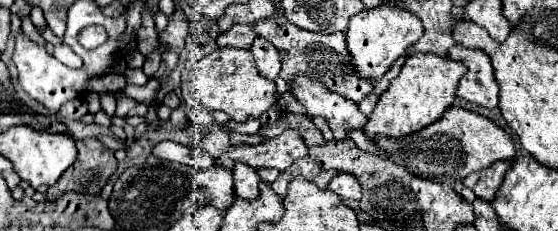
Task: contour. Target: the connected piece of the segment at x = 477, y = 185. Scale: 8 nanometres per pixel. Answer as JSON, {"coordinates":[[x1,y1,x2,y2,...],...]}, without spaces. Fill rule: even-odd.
{"coordinates":[[513,159,495,161,493,165,489,165,489,169,471,173,463,183,465,183,465,187,473,189,477,197,481,197,485,201,493,201,497,189,501,187,501,181,505,179,505,173,511,169,511,165,513,165]]}

